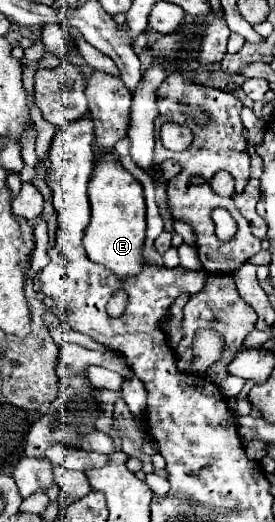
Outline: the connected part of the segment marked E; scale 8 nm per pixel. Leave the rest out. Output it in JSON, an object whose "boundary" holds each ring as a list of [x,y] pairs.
{"boundary":[[[116,150],[104,154],[96,162],[88,184],[88,200],[92,208],[90,224],[84,232],[84,248],[88,258],[100,266],[106,266],[120,278],[140,274],[140,270],[144,270],[146,204],[142,184],[120,166]]]}

